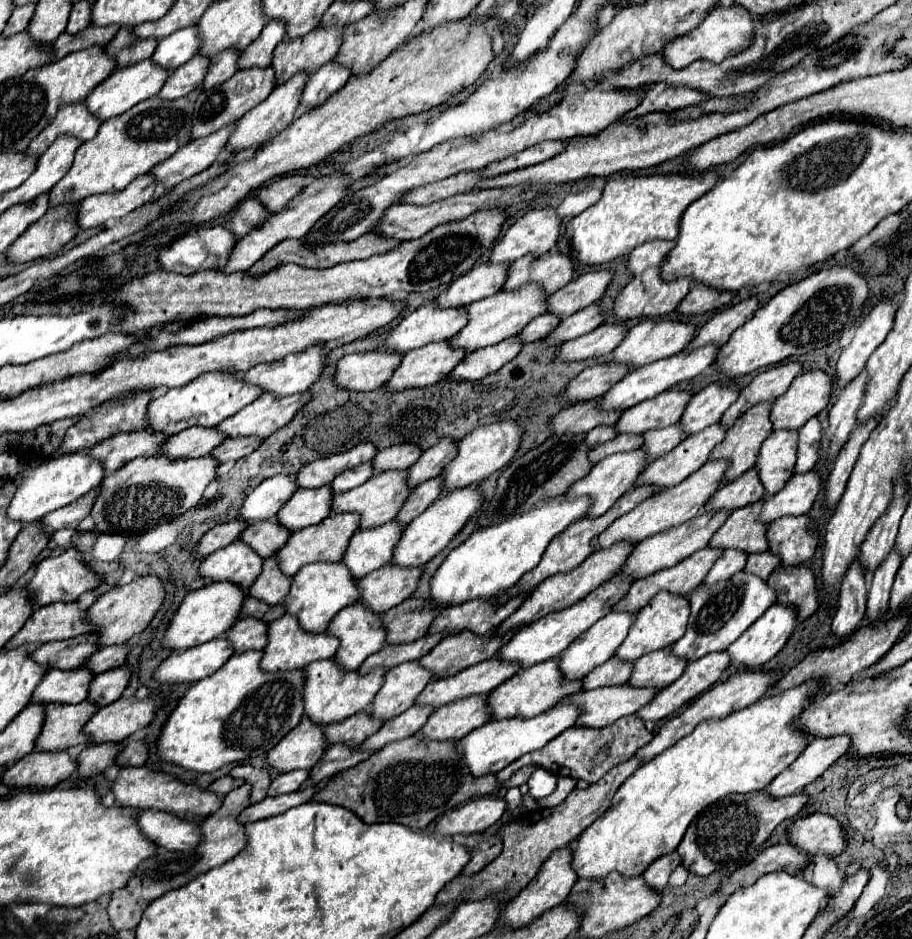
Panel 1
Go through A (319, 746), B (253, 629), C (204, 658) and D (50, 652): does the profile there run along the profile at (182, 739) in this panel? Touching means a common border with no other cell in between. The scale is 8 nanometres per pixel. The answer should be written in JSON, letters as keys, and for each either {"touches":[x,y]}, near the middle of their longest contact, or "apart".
{"A":{"touches":[285,735]},"B":{"touches":[247,651]},"C":{"touches":[215,671]},"D":"apart"}

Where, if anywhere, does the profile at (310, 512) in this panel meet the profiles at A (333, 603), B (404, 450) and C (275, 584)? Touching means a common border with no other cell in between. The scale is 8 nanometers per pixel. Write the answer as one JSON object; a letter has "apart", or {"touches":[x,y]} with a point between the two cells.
{"A":"apart","B":"apart","C":"apart"}

